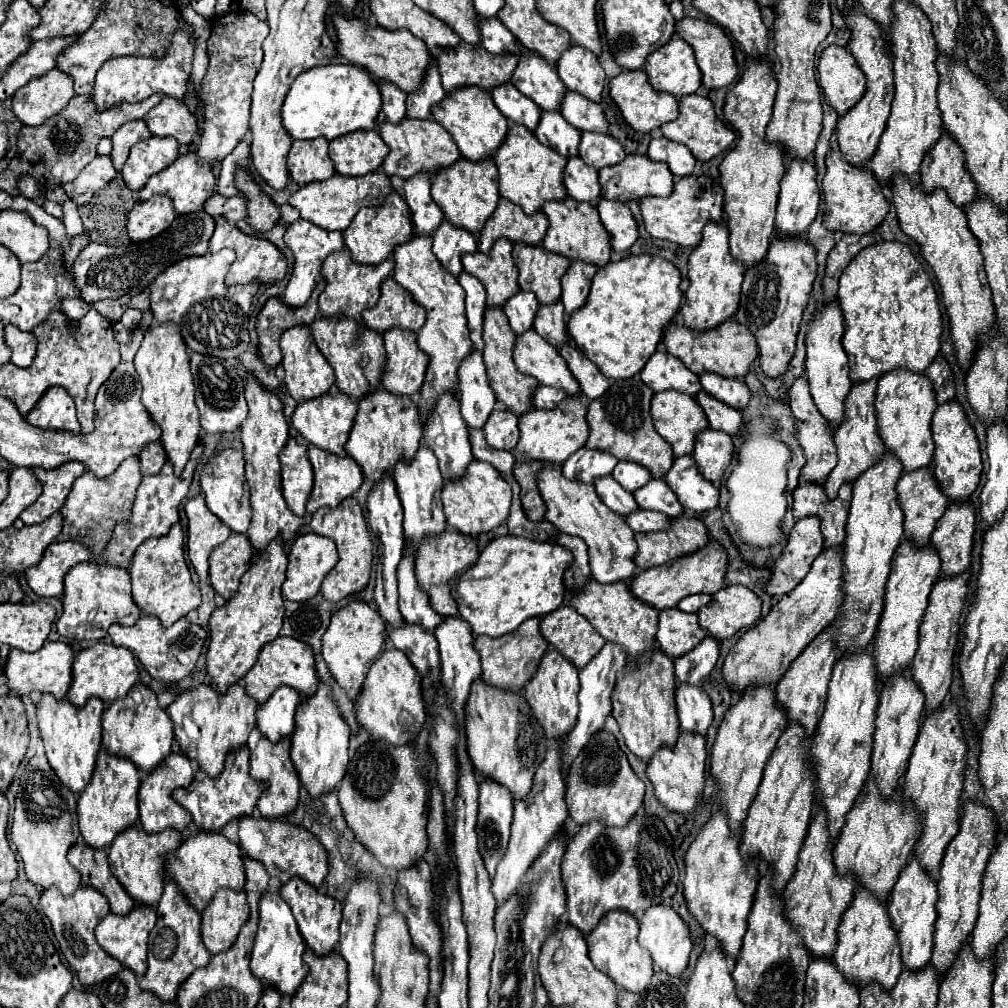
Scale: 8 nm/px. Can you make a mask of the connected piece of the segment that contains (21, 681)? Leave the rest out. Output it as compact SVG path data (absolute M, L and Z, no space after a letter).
M46 642L38 652L32 652L32 654L12 648L6 664L8 688L18 694L30 694L38 690L38 692L48 692L54 698L64 698L72 682L72 658L74 654L70 646L64 642Z

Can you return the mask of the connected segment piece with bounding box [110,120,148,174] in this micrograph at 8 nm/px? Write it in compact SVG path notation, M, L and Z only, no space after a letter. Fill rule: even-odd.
M136 120L136 122L128 122L124 126L120 126L120 130L114 132L112 136L112 152L110 152L110 158L112 158L112 164L116 168L116 172L120 174L122 172L122 166L128 158L128 152L130 148L140 142L140 140L146 140L148 138L148 130L144 126L144 120Z

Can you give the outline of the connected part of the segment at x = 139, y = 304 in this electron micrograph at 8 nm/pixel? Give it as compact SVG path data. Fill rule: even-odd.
M140 292L140 294L136 294L136 296L132 296L130 298L130 302L128 302L128 306L130 308L136 308L136 310L148 310L150 308L150 302L148 302L148 292Z

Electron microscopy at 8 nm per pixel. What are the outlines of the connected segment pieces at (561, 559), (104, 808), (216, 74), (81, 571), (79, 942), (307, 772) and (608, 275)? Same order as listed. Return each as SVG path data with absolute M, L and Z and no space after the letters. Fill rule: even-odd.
M512 534L498 536L482 550L478 562L474 566L470 566L458 578L458 584L454 586L454 592L456 592L454 600L458 604L458 614L466 622L470 622L476 636L486 634L486 636L498 638L502 634L510 634L524 620L528 620L532 616L546 616L564 602L562 576L564 576L568 562L572 562L572 554L568 554L568 548L564 548L560 544L536 542L536 540L528 540L522 536L512 536Z
M104 748L98 752L92 780L80 794L76 806L80 834L88 846L106 848L108 842L112 842L112 838L116 838L116 834L124 830L124 826L130 826L138 820L138 802L136 802L138 786L140 786L138 770L136 766L132 766L132 762L128 762L128 758L110 754Z
M232 12L218 16L214 20L212 38L208 40L210 66L202 82L206 124L204 124L204 134L200 138L200 146L196 148L198 164L216 166L234 150L234 146L238 146L238 142L248 132L252 82L260 70L262 42L266 36L268 36L268 24L258 20L254 14Z
M92 562L76 564L70 568L64 580L62 594L64 612L56 622L58 634L72 640L100 640L106 636L112 624L134 626L140 618L140 608L134 604L130 594L130 578L128 572L114 566L96 566ZM92 616L92 620L90 620Z
M52 886L42 894L40 904L52 924L64 964L78 974L80 984L90 986L90 984L102 982L104 978L122 970L122 964L116 958L112 958L110 954L106 954L94 938L94 928L110 912L108 900L98 890L92 890L92 886L80 886L80 890L76 890L76 894L64 898L64 894L60 894L60 890L56 890Z
M320 680L316 694L306 696L296 710L296 730L292 734L290 750L290 758L298 770L300 782L310 792L310 796L318 798L328 794L344 778L348 766L348 736L350 728L332 700L332 690Z
M630 254L620 262L608 262L592 278L588 302L568 318L570 338L606 378L624 380L638 374L656 352L664 324L670 324L680 308L680 280L678 268L660 256Z

